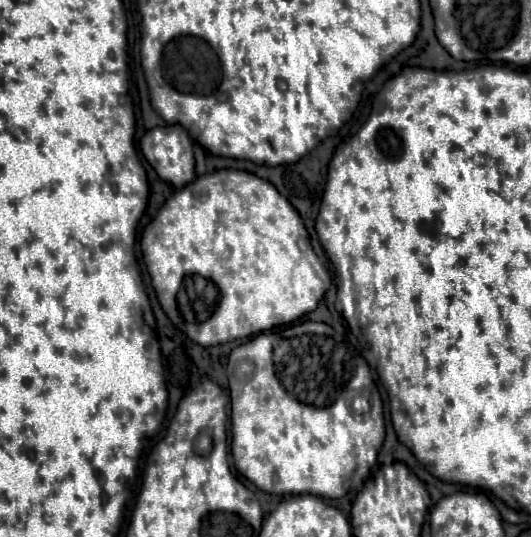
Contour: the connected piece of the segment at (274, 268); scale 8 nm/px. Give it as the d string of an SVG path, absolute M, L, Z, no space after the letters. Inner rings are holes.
M218 170L212 174L200 176L194 182L190 182L188 186L184 186L182 190L178 190L174 196L170 196L142 234L142 254L144 254L144 262L150 272L152 286L156 290L162 310L166 312L166 316L172 320L172 324L176 328L180 328L190 340L194 340L200 346L216 346L216 344L232 342L238 338L248 338L248 336L254 336L254 334L260 334L260 332L266 332L266 330L272 330L285 324L291 326L318 306L324 292L330 288L332 283L326 266L314 254L308 232L306 232L298 212L292 208L292 204L284 196L280 196L280 192L268 180L262 180L262 178L242 172L242 170ZM204 310L210 312L210 318L206 322L204 322Z

